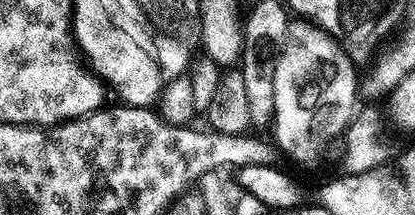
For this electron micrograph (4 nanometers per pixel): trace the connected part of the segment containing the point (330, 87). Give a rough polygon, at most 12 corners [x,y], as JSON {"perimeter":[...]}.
{"perimeter":[[329,35],[274,61],[273,146],[320,158],[356,114],[355,68]]}

